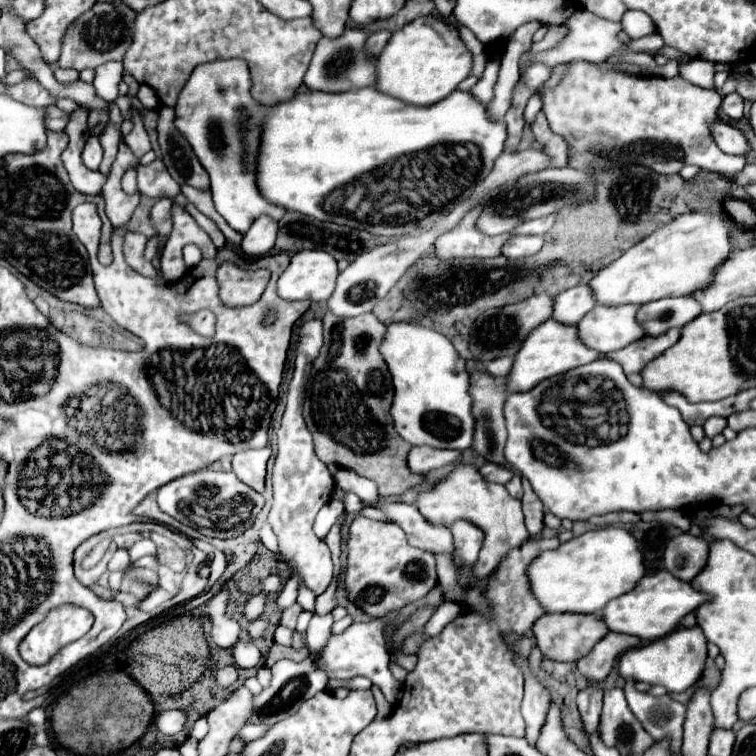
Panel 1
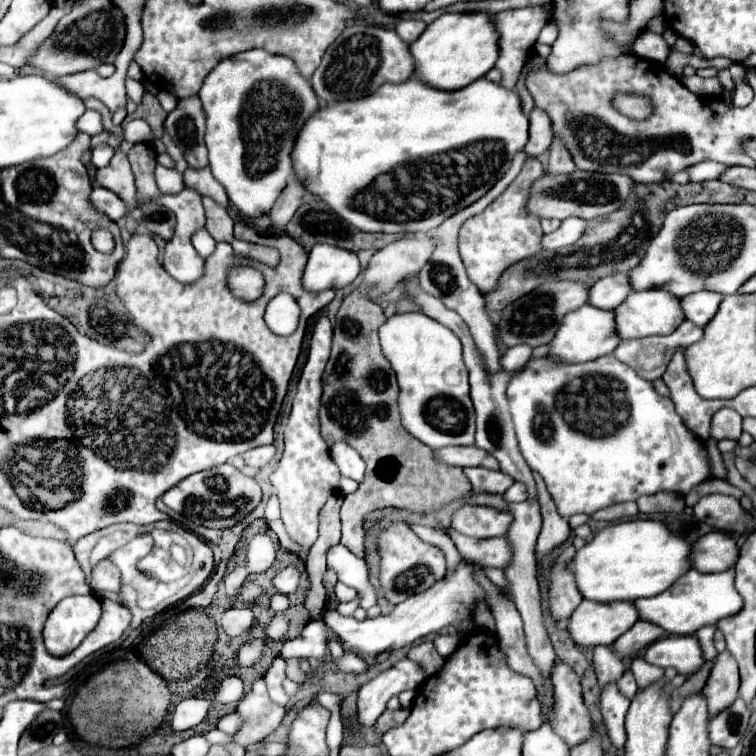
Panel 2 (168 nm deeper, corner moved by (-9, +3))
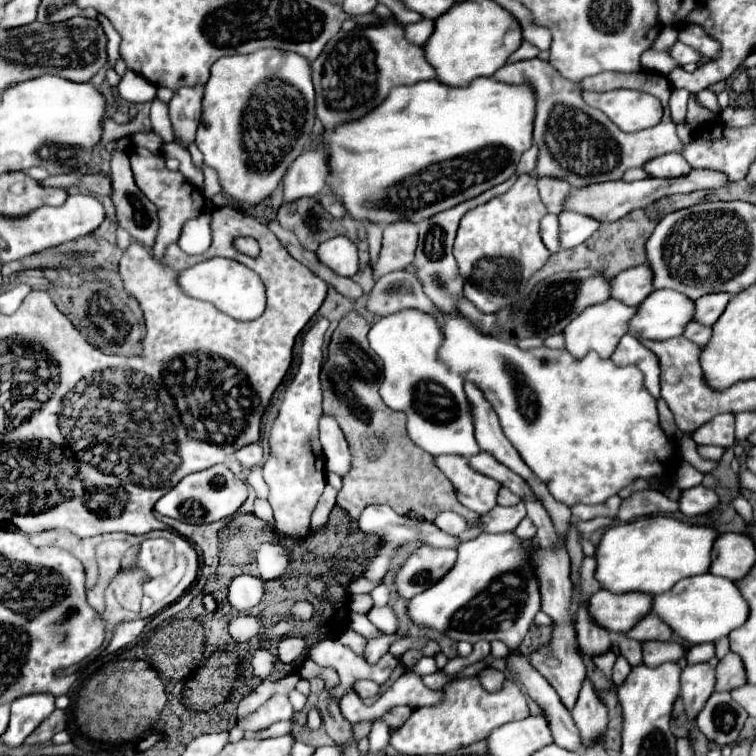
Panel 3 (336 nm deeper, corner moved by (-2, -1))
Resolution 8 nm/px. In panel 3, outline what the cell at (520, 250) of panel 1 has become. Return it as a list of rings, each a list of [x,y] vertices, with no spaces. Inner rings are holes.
[[[563,212],[559,216],[559,244],[561,248],[575,248],[581,242],[585,242],[597,228],[601,226],[601,222],[587,218],[583,214],[573,214],[573,212]]]

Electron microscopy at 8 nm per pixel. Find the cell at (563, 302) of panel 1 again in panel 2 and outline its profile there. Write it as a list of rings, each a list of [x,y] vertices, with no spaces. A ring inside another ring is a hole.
[[[628,274],[606,276],[600,278],[596,284],[592,284],[588,304],[598,306],[602,310],[614,310],[614,306],[622,304],[630,292],[632,292],[632,284]]]

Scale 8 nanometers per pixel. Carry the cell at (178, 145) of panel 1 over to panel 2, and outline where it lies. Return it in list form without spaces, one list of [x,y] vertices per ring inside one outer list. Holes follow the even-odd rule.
[[[198,96],[178,100],[174,112],[166,118],[166,132],[174,138],[178,148],[184,152],[190,168],[208,166],[208,152],[204,146],[206,114]]]

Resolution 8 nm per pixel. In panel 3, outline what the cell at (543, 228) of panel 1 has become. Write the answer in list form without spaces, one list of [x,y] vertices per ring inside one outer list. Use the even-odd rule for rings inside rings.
[[[547,214],[541,220],[541,238],[547,246],[549,252],[557,252],[559,250],[559,224],[557,224],[557,216],[555,214]]]

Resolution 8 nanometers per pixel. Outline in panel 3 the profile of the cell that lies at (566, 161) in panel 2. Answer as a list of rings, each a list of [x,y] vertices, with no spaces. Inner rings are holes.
[[[539,178],[539,194],[551,214],[561,214],[561,204],[567,198],[571,186],[561,178]]]

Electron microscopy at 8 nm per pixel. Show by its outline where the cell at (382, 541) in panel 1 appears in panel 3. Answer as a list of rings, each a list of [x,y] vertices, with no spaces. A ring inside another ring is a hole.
[[[421,544],[413,554],[405,558],[401,568],[395,572],[393,584],[397,594],[409,600],[419,592],[427,590],[445,572],[451,570],[455,558],[457,558],[457,550],[433,548],[429,544]]]

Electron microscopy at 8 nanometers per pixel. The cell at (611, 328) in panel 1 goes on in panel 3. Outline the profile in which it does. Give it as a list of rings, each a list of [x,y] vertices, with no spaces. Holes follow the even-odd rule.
[[[653,290],[639,306],[635,316],[629,322],[629,332],[637,338],[647,338],[647,340],[669,340],[675,336],[681,336],[685,330],[685,324],[691,322],[693,318],[693,300],[687,296],[675,292],[675,290]]]

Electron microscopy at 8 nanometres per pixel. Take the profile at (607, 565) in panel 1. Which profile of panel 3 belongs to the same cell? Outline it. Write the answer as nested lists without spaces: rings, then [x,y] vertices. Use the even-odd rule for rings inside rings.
[[[647,516],[635,522],[615,524],[603,532],[597,546],[595,580],[603,590],[613,594],[663,594],[671,590],[681,578],[697,576],[709,570],[711,546],[715,538],[717,532],[711,526],[687,524],[665,516]]]

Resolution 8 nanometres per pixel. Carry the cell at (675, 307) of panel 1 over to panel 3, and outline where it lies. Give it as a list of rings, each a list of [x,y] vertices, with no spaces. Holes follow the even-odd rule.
[[[707,294],[695,302],[695,316],[693,320],[703,322],[703,326],[711,326],[723,314],[731,294]]]

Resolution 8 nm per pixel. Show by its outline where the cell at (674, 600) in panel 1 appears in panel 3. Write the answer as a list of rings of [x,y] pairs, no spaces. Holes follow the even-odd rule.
[[[699,574],[679,580],[669,592],[653,598],[651,612],[657,614],[667,626],[689,644],[713,642],[721,636],[727,636],[731,630],[739,628],[749,614],[747,602],[739,594],[739,588],[727,580],[713,574]]]

